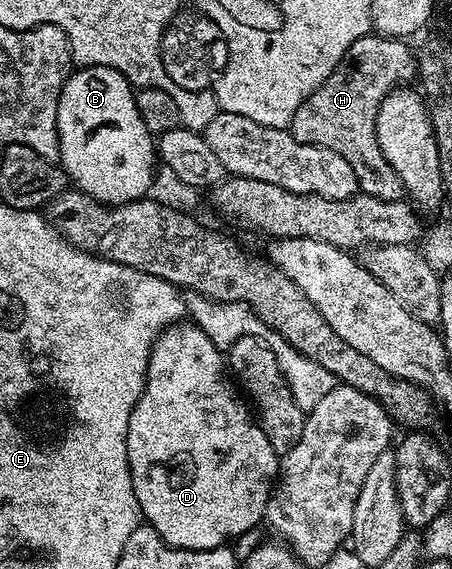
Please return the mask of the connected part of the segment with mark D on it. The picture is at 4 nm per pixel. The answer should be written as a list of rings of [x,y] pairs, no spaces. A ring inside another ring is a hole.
[[[191,323],[169,325],[154,343],[152,354],[148,360],[148,374],[144,380],[144,390],[130,415],[126,447],[128,448],[128,466],[132,476],[132,486],[134,495],[138,499],[141,518],[151,525],[154,531],[158,531],[158,535],[166,544],[173,545],[176,549],[218,549],[225,543],[242,536],[246,531],[257,528],[264,521],[264,512],[278,476],[281,458],[274,451],[274,447],[270,447],[270,439],[266,439],[259,420],[253,416],[245,398],[238,392],[237,386],[226,368],[225,354],[217,345],[210,343],[206,331],[202,331],[197,325]]]

